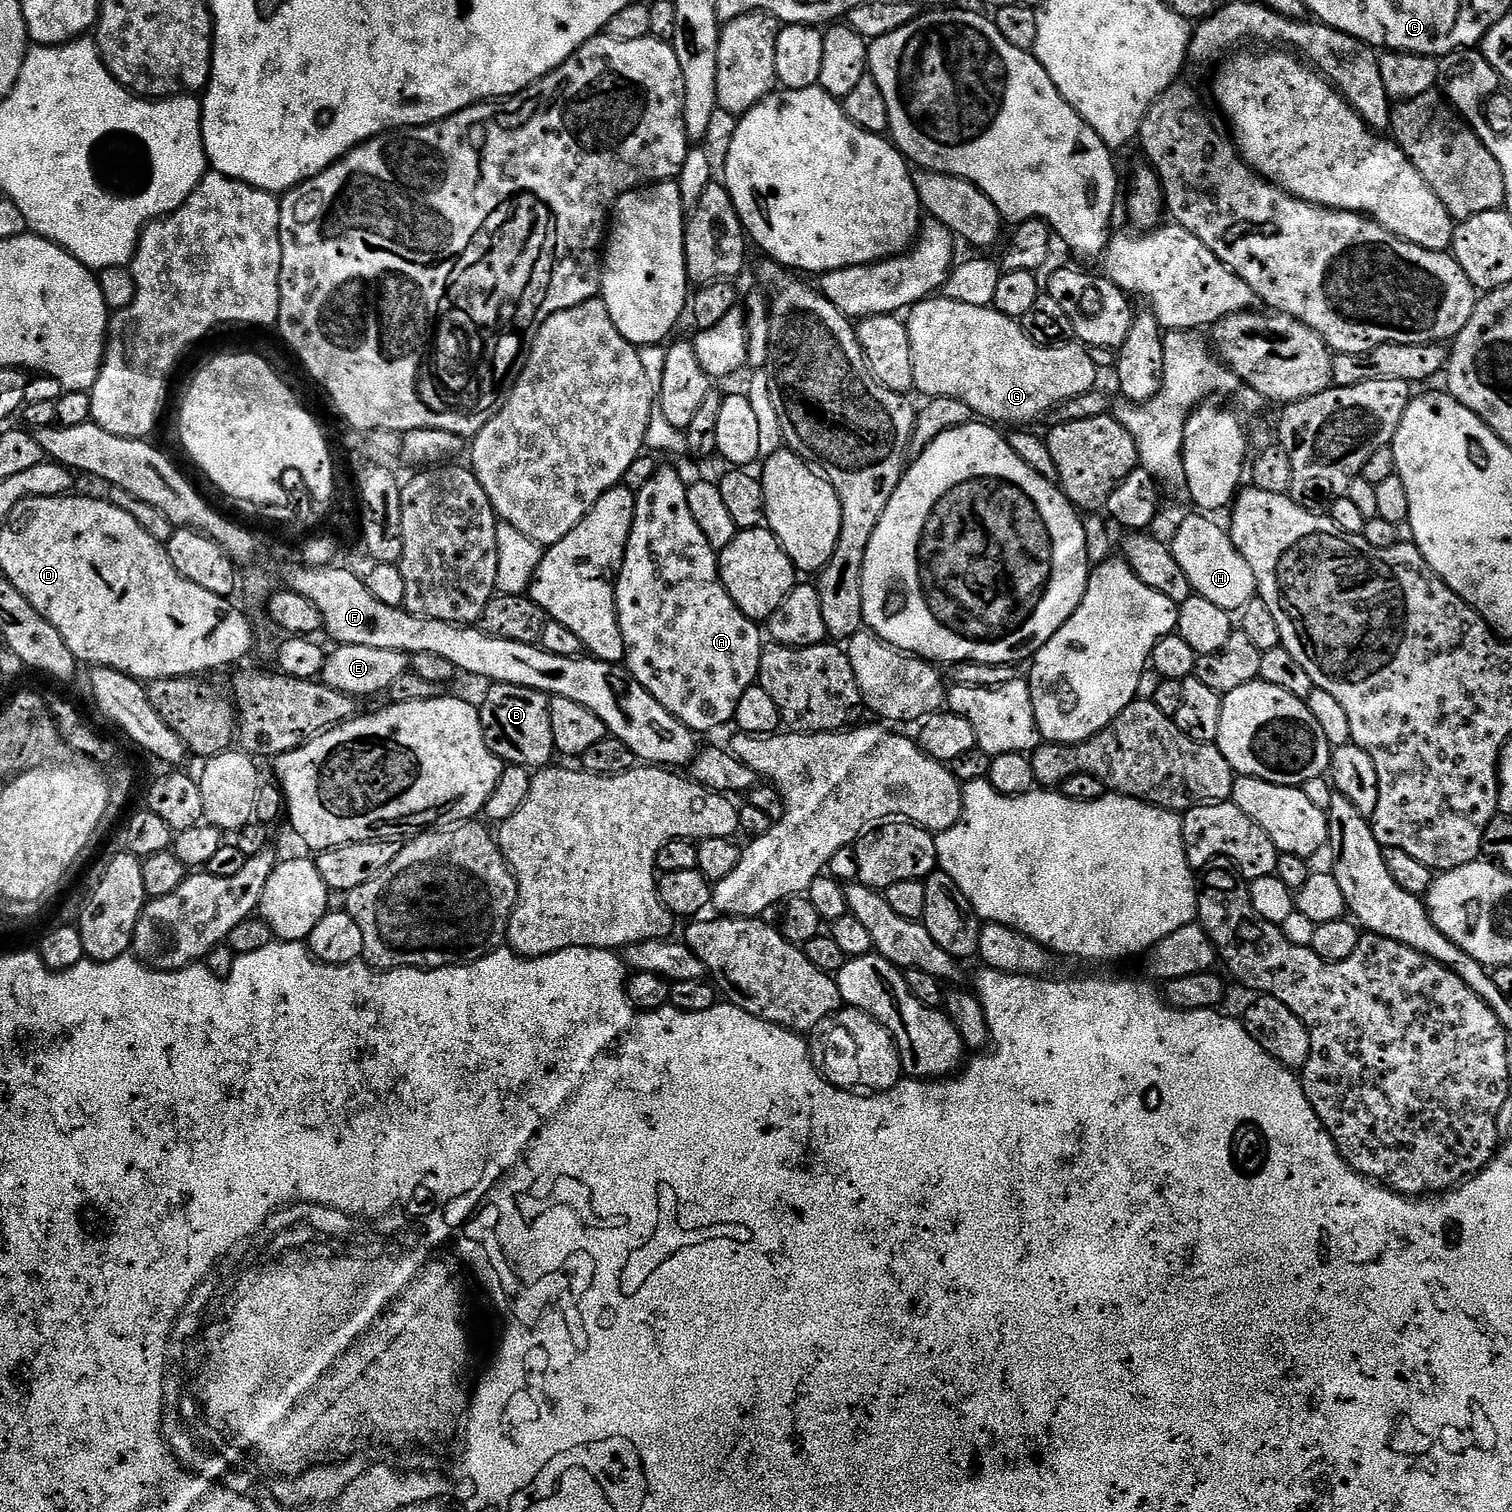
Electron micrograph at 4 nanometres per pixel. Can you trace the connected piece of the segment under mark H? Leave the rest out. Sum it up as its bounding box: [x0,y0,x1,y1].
[1170,514,1257,614]

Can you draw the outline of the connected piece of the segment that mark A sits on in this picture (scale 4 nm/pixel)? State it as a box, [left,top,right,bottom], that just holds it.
[616,468,762,734]

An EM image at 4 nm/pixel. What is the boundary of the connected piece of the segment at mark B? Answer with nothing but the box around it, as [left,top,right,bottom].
[479,684,556,770]

